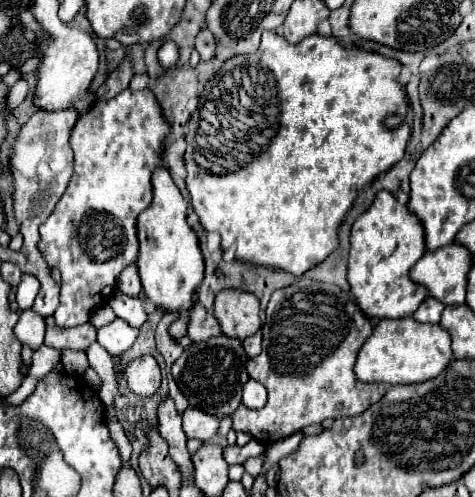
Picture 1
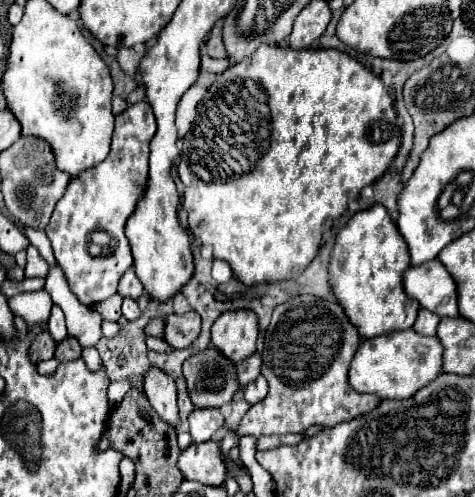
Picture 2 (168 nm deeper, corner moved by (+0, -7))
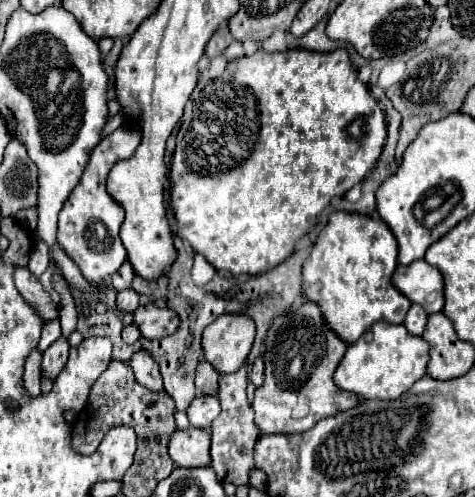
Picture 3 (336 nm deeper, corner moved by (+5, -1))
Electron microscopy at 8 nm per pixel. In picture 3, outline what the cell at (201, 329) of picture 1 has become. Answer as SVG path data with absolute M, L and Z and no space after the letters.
M147 304L135 310L135 326L139 326L143 338L149 338L149 340L159 340L175 334L179 328L179 322L181 322L179 316L167 306Z

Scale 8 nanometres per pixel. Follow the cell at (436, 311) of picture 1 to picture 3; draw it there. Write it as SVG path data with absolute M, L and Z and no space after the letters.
M413 304L413 306L409 308L403 324L405 324L405 328L407 328L411 334L421 336L423 330L425 330L425 326L427 326L427 318L429 318L429 314L427 314L419 304Z

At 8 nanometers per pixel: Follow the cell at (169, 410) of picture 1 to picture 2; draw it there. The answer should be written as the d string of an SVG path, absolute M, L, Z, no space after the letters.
M150 366L144 372L144 392L152 404L152 408L160 414L160 418L172 426L178 426L178 406L176 406L176 386L172 376L162 372L156 366Z

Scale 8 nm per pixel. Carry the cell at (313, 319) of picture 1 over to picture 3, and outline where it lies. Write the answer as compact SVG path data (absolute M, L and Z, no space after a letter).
M303 302L297 308L289 308L281 314L277 314L269 330L265 334L265 382L261 388L255 390L255 398L251 402L251 408L255 410L255 424L261 434L299 434L303 430L311 430L321 418L335 416L339 412L345 412L361 402L361 398L353 392L341 390L333 382L333 374L345 356L347 344L329 328L327 320L321 314L321 308L317 302Z

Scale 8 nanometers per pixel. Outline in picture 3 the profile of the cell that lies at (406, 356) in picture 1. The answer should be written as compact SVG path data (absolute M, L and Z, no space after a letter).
M377 322L365 330L357 342L349 344L333 380L339 388L355 392L361 398L395 400L427 374L427 364L429 344L423 340L423 336L411 334L403 324Z

